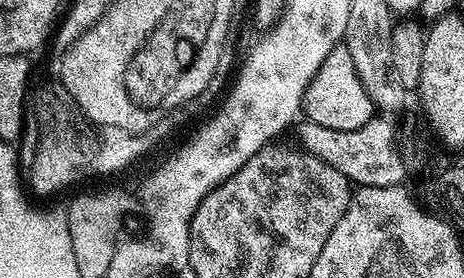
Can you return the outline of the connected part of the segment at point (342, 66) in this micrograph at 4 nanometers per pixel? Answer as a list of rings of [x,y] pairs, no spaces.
[[[344,44],[336,45],[334,51],[326,55],[322,67],[318,67],[304,92],[302,113],[307,120],[322,127],[334,127],[334,131],[354,131],[374,115],[370,95],[366,95],[366,87],[362,87],[362,79],[358,79],[358,71],[354,71],[354,59],[350,59],[350,51]]]

